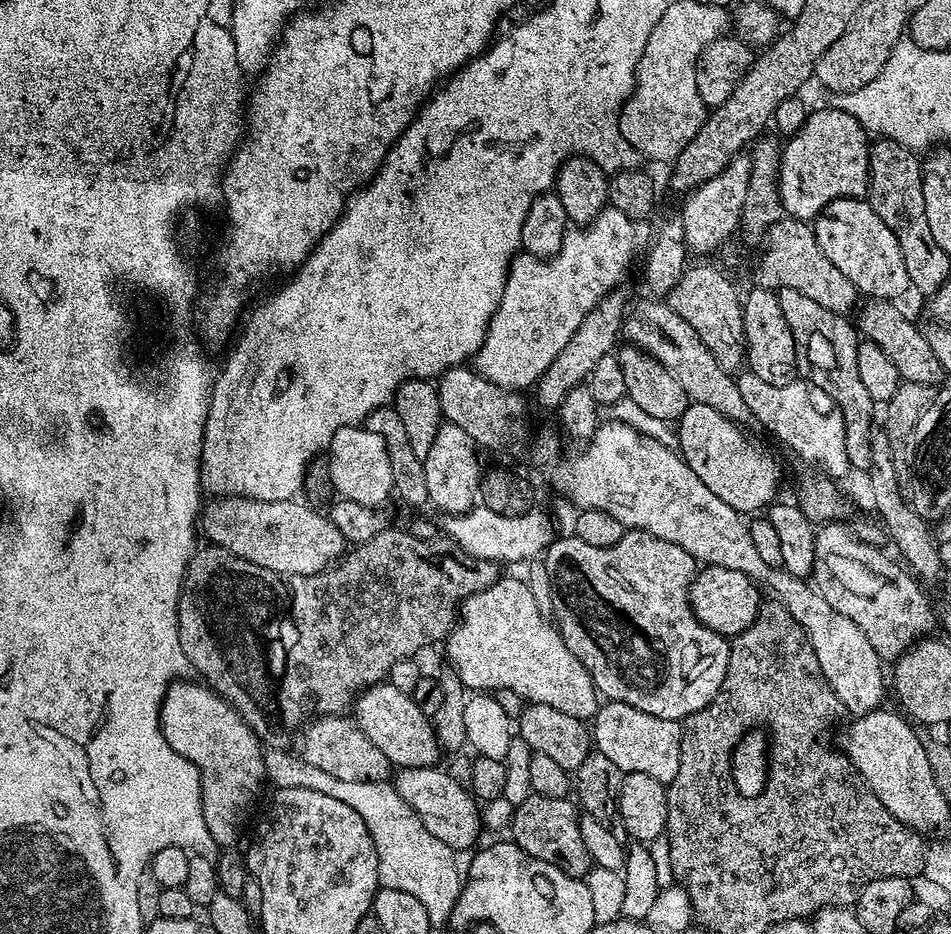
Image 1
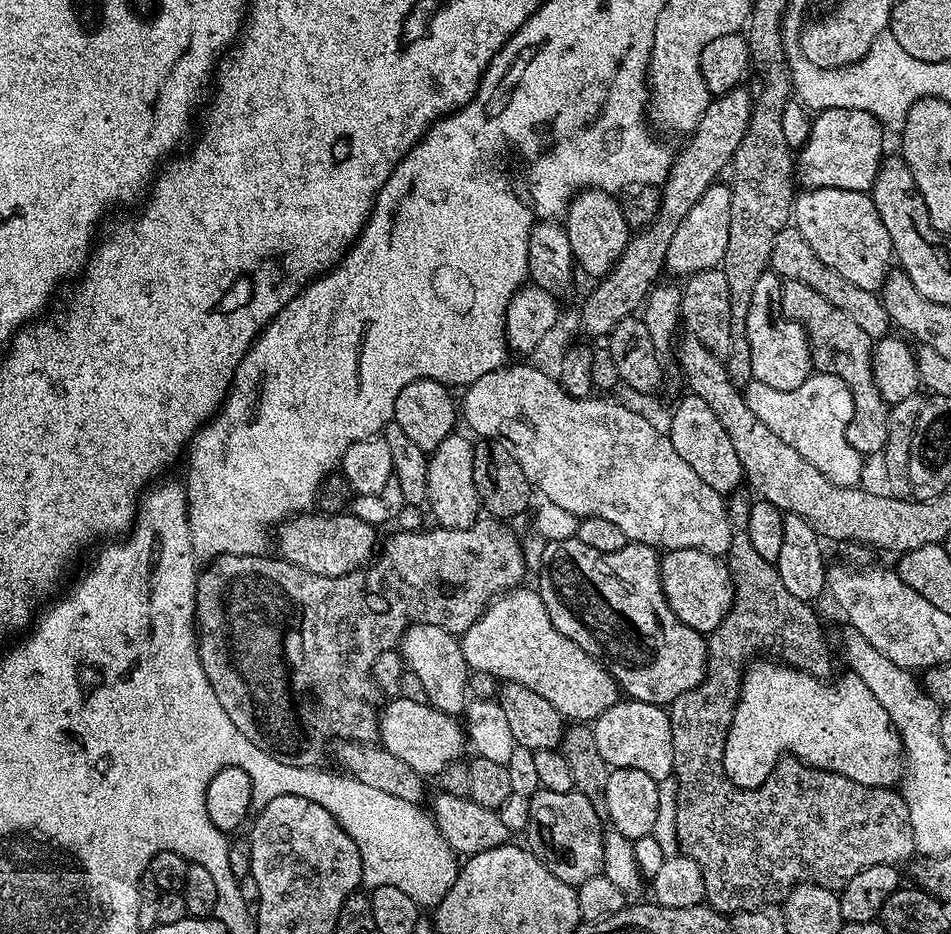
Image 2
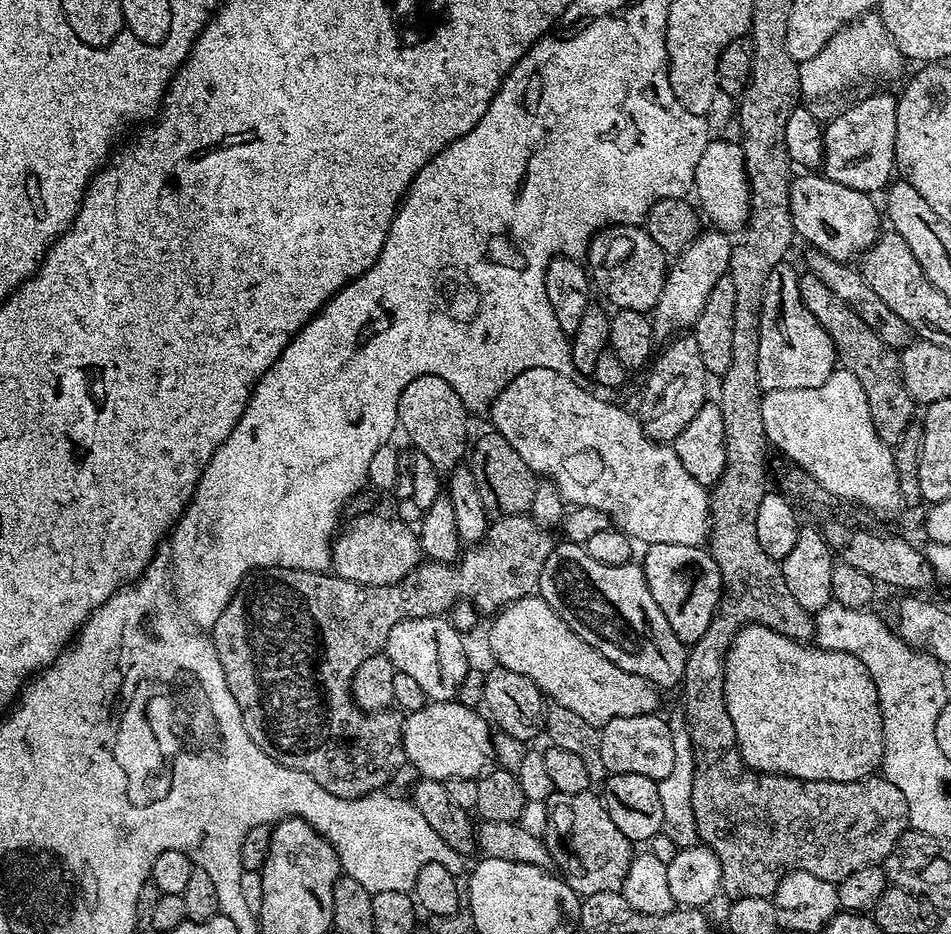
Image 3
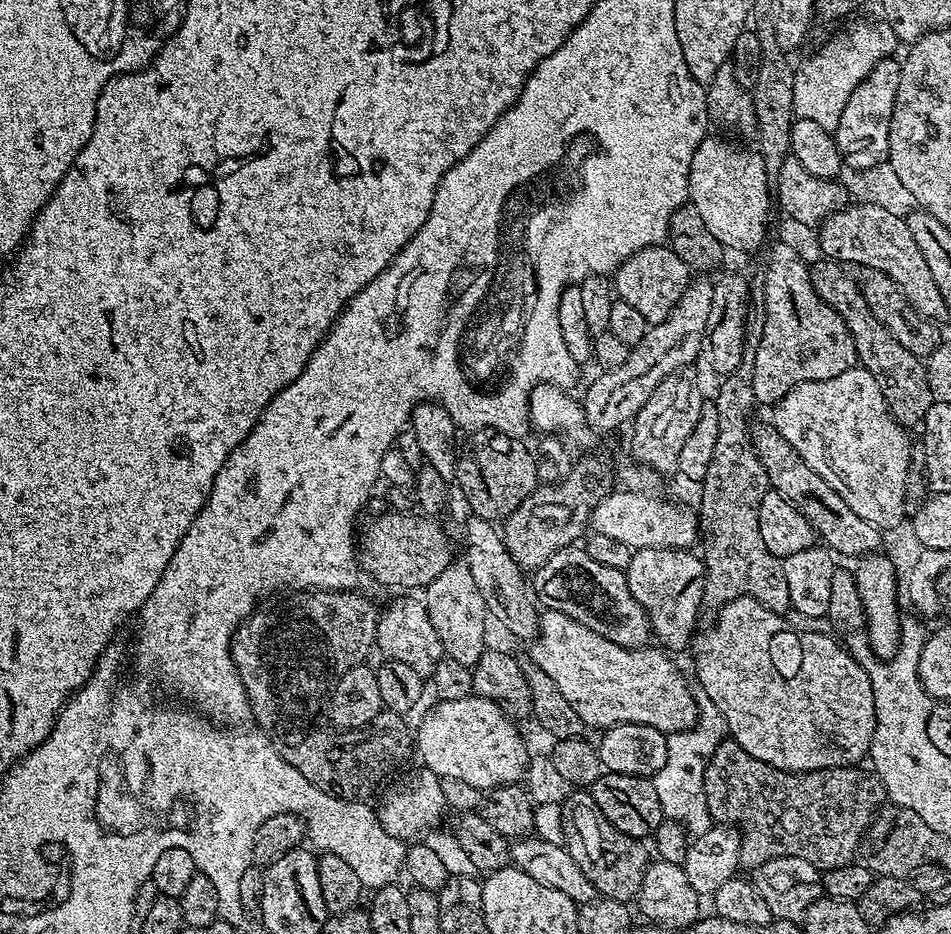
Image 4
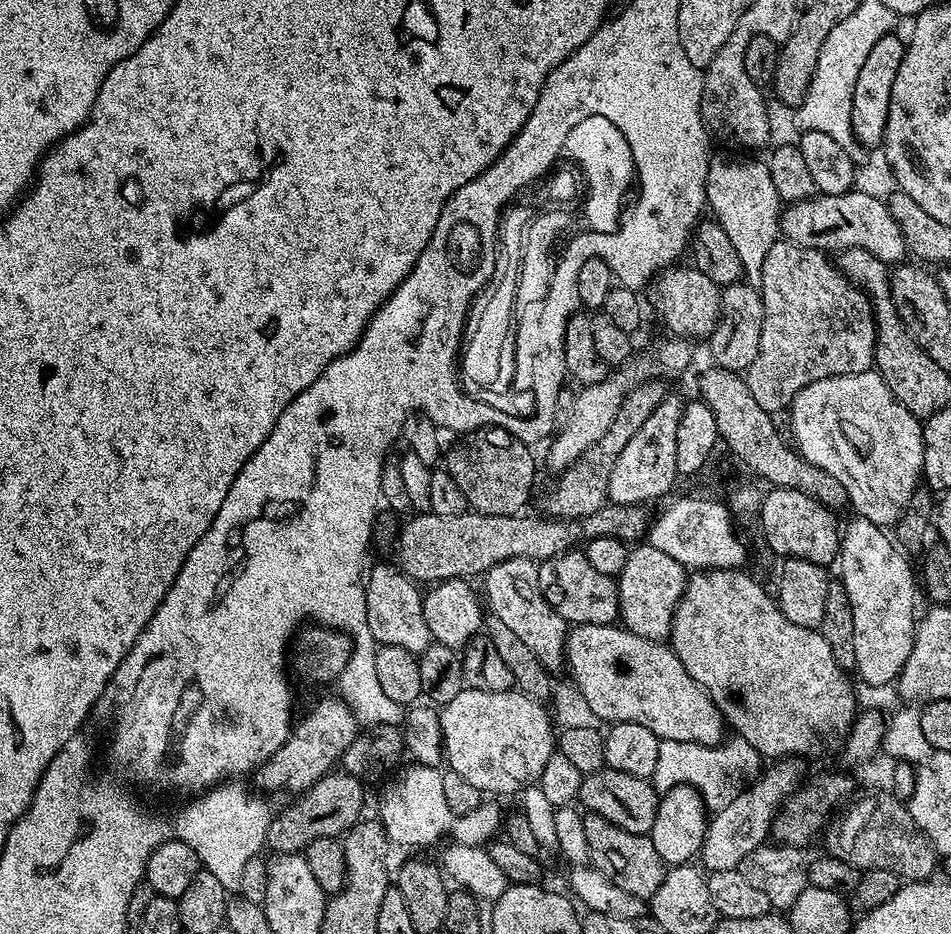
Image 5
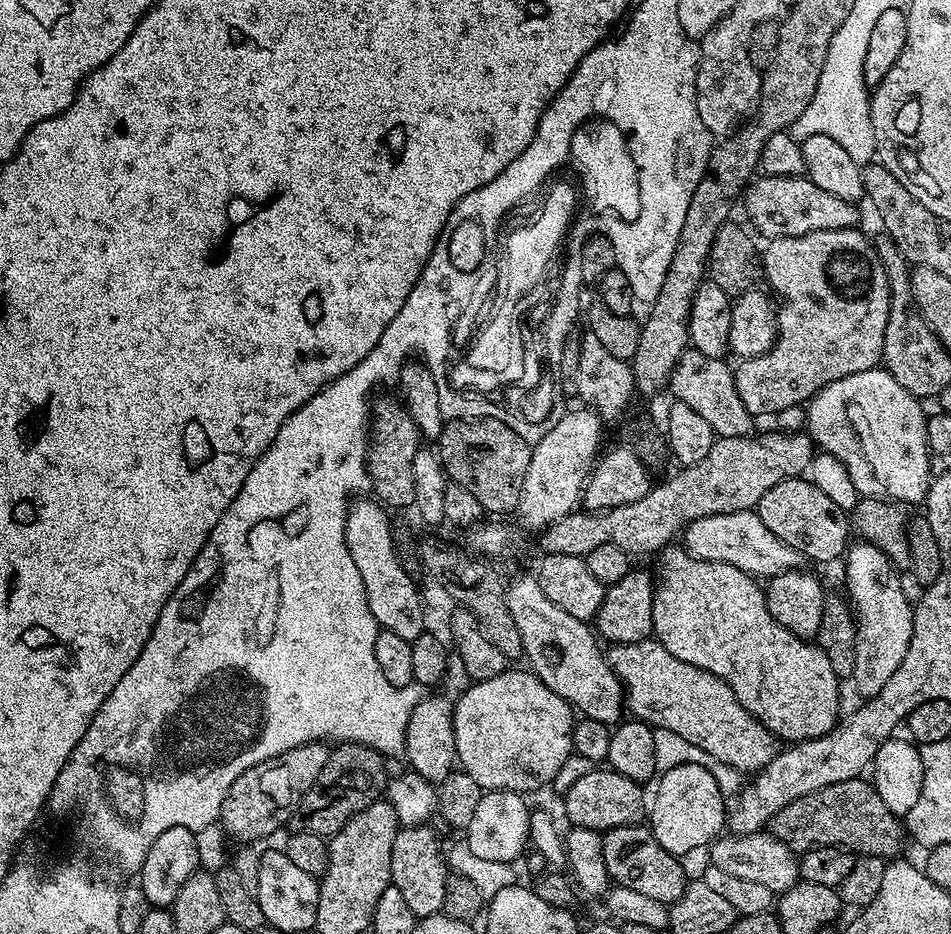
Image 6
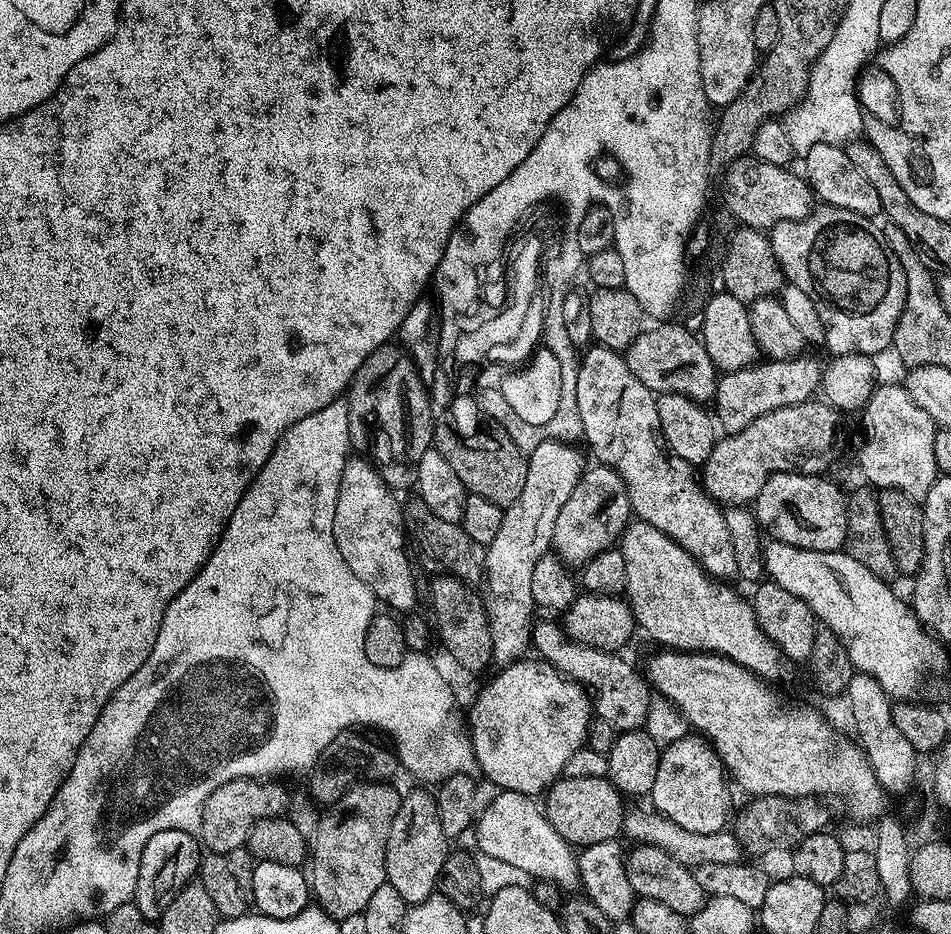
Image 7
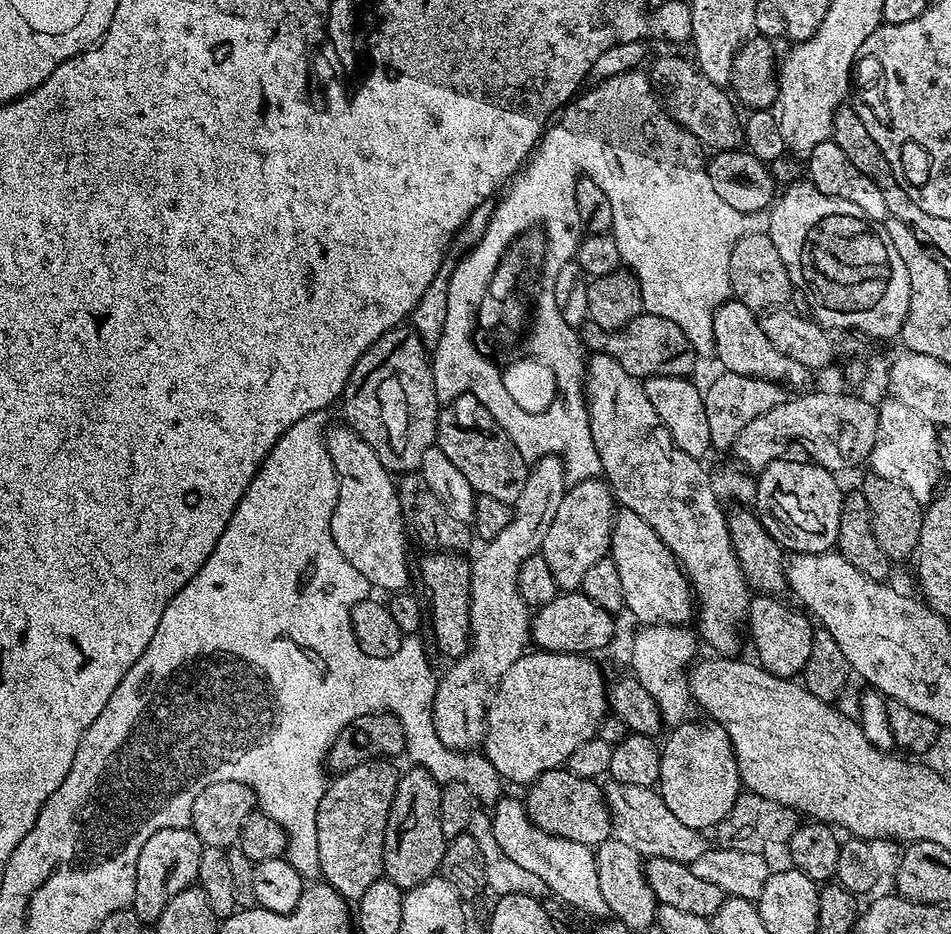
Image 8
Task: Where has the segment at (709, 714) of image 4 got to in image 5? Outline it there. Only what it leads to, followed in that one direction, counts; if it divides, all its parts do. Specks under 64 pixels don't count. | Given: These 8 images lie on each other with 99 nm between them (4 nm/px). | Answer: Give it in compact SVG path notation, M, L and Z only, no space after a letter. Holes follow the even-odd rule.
M733 735L714 748L701 748L694 742L661 740L658 746L658 766L650 777L657 792L663 794L675 787L692 787L704 800L709 813L726 810L743 788L749 787L762 771L762 757L750 742ZM732 739L732 740L731 740Z

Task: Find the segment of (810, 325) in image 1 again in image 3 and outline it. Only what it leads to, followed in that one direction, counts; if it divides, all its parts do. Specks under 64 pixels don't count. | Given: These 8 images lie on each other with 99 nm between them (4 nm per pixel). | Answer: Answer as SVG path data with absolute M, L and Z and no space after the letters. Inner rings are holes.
M805 271L805 276L803 273L799 277L799 282L802 302L806 310L810 310L814 318L818 318L826 334L830 334L839 363L847 371L852 372L854 378L858 378L858 382L862 382L862 390L866 390L870 418L874 422L874 430L878 430L878 438L882 438L882 442L889 446L896 445L909 425L914 422L912 411L917 411L918 408L904 385L897 349L886 346L886 342L882 342L882 338L878 338L878 334L874 334L874 330L870 330L870 326L866 326L866 322L862 322L862 318L854 314L854 310L846 306L842 298L835 296L830 286L822 283L812 271Z

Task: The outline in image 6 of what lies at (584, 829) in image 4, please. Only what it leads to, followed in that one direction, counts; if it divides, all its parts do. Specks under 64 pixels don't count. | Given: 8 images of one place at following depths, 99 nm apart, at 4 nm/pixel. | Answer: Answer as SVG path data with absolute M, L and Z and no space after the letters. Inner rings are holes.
M628 824L624 828L612 828L603 833L602 858L606 858L606 870L613 885L621 884L657 902L672 905L682 898L690 883L690 876L684 873L681 857L670 853L658 844L648 826Z

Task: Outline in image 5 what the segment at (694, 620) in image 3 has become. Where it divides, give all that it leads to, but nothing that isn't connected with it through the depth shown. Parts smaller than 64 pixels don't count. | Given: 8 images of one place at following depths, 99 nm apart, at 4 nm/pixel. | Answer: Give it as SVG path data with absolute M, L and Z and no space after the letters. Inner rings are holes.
M640 542L629 551L626 570L616 580L618 602L620 603L619 623L638 638L650 638L661 642L672 635L672 623L678 602L688 584L689 573L670 554L658 550L654 545Z

